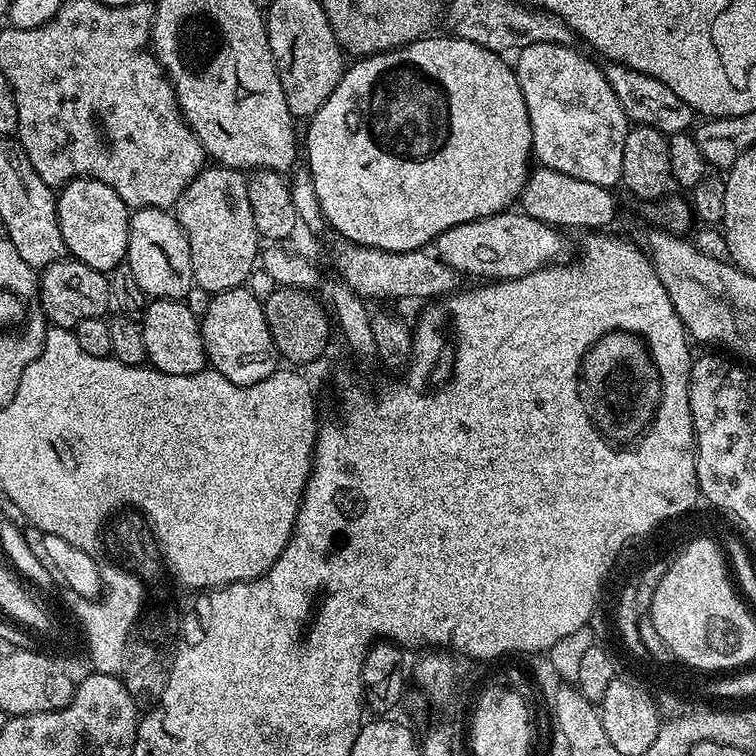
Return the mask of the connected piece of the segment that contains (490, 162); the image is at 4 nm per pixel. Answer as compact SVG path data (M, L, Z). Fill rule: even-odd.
M429 34L419 40L404 44L400 48L394 48L390 52L377 52L374 56L365 56L357 59L356 64L349 63L344 69L344 77L338 82L338 86L334 86L334 94L330 94L330 98L326 98L326 102L322 102L322 106L307 121L308 124L308 161L306 167L308 173L312 175L314 182L314 194L318 194L318 202L320 209L324 215L327 227L333 228L343 239L349 244L360 244L363 248L381 248L387 252L415 252L423 249L425 246L431 245L436 237L440 236L446 230L450 230L459 224L465 224L471 220L481 220L487 216L493 216L499 212L507 212L519 201L520 196L524 193L524 188L528 184L530 175L530 167L528 163L533 163L532 154L532 131L530 130L530 114L526 110L526 98L522 98L522 86L518 86L518 78L514 71L513 65L508 64L503 55L498 52L491 52L482 46L478 46L469 40L463 40L451 34L443 34L444 36L436 36L437 34Z

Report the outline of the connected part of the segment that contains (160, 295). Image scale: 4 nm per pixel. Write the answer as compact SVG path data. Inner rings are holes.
M137 208L131 213L128 221L128 254L126 263L130 266L130 274L134 278L134 282L138 282L138 286L144 292L145 297L151 298L152 300L184 300L188 295L188 291L194 287L194 275L190 266L190 244L188 244L184 236L183 228L176 220L175 215L171 211L163 208Z

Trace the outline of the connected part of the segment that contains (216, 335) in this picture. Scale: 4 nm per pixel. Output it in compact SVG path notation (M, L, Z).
M241 286L218 292L212 296L206 314L200 320L200 333L204 339L204 352L208 356L208 364L217 372L221 372L230 382L235 384L253 384L262 382L278 368L278 353L274 346L274 338L270 338L270 326L266 326L264 305L247 287Z

